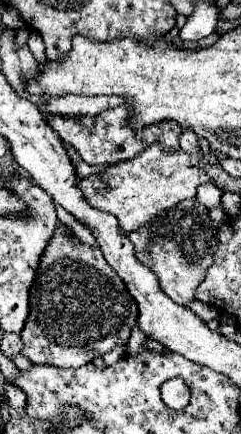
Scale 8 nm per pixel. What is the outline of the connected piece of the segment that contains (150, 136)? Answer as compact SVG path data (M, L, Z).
M124 107L106 109L94 117L80 117L80 115L78 117L58 117L58 115L54 115L48 119L48 123L60 135L62 141L74 145L74 149L80 153L80 157L88 165L114 165L124 159L132 159L136 153L144 151L152 143L164 145L164 149L170 149L170 151L180 149L178 139L182 135L182 129L176 125L176 121L134 129L128 125L128 109L124 109Z

